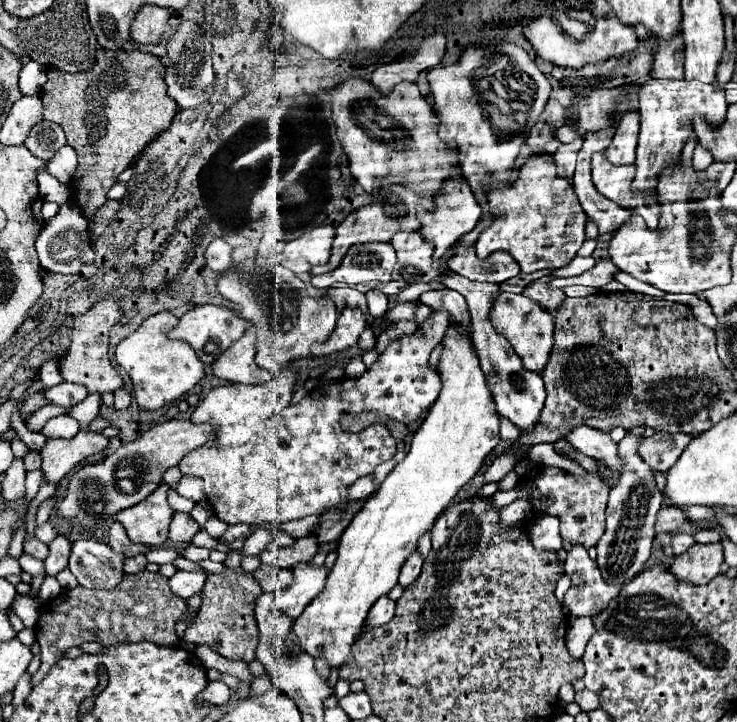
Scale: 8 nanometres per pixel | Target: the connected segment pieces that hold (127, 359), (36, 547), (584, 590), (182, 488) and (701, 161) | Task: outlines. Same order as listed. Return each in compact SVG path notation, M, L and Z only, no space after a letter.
M159 312L147 318L133 334L129 334L117 346L117 354L115 354L117 364L131 376L135 398L141 410L163 408L165 404L189 392L205 376L205 366L195 356L195 350L181 340L167 338L167 332L175 328L177 322L179 318L173 316L171 312Z
M37 538L25 540L23 548L25 548L25 552L27 552L27 554L31 554L31 556L33 556L33 558L37 558L37 560L45 560L45 558L49 556L49 546L47 546L47 544L43 544L43 542L39 542Z
M573 546L565 560L565 574L571 578L571 588L565 594L563 612L575 616L597 616L619 594L621 584L607 584L597 564L589 558L583 546Z
M183 476L181 482L177 484L177 492L193 502L201 502L205 500L205 492L203 492L203 480L199 480L197 476Z
M695 146L695 152L693 152L693 168L695 170L705 170L709 164L713 162L713 158L711 158L711 154L703 148L703 146Z

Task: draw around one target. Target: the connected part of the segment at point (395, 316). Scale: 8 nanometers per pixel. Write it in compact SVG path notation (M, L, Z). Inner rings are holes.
M415 300L415 302L399 302L399 304L395 304L389 312L387 312L387 318L389 320L395 320L395 322L399 322L399 320L411 320L413 318L413 314L415 314L415 306L417 306L419 302Z

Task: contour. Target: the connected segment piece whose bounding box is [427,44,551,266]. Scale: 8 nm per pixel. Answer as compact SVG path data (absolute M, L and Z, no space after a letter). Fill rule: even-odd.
M501 44L489 54L483 48L469 46L457 64L433 68L427 74L427 80L439 116L439 138L457 144L463 178L467 178L479 206L483 208L483 218L479 224L469 234L463 234L441 258L441 266L445 266L457 248L475 246L479 234L491 226L495 216L491 214L487 192L489 188L511 180L517 154L549 100L551 84L529 54L515 44ZM471 168L479 170L473 172Z

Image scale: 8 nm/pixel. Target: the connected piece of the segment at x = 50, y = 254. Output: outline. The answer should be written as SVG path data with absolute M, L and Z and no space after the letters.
M63 204L53 220L45 224L45 228L39 234L39 240L35 242L39 262L47 272L55 274L77 274L85 264L91 264L95 260L95 252L91 248L91 236L89 236L89 222L81 214L79 208L71 204Z

